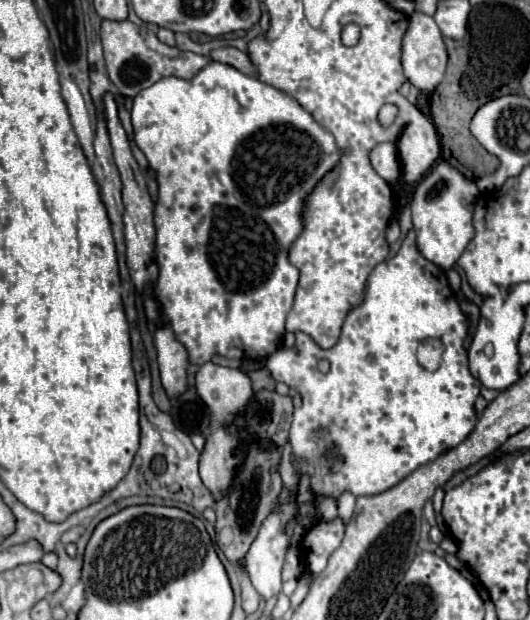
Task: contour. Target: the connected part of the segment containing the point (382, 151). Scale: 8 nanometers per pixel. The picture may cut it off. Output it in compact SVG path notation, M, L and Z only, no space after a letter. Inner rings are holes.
M378 144L372 148L368 154L372 168L386 180L386 182L396 182L400 178L400 164L398 164L398 154L394 144Z

